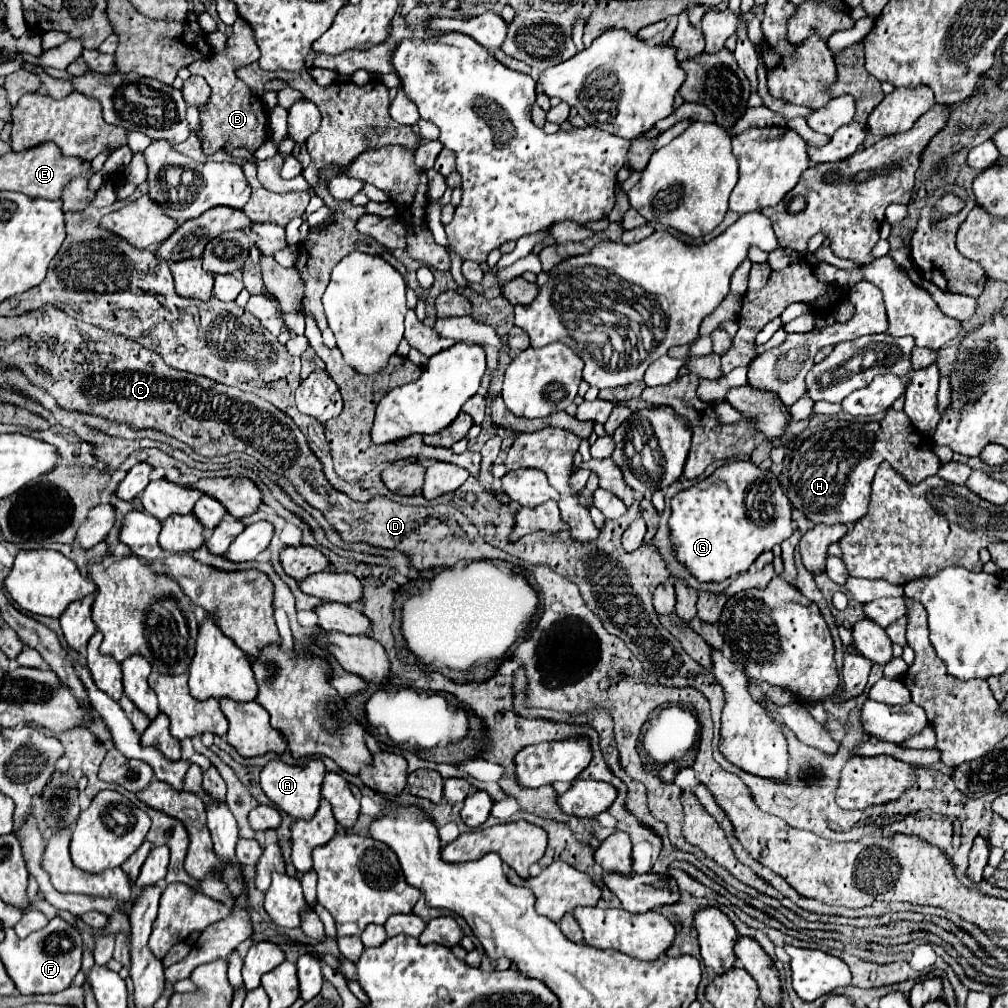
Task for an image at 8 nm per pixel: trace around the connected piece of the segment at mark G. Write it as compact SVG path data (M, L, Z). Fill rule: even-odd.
M751 461L717 467L707 479L679 491L671 499L671 511L669 529L677 559L703 583L747 571L763 551L773 549L793 533L791 503L779 479Z

